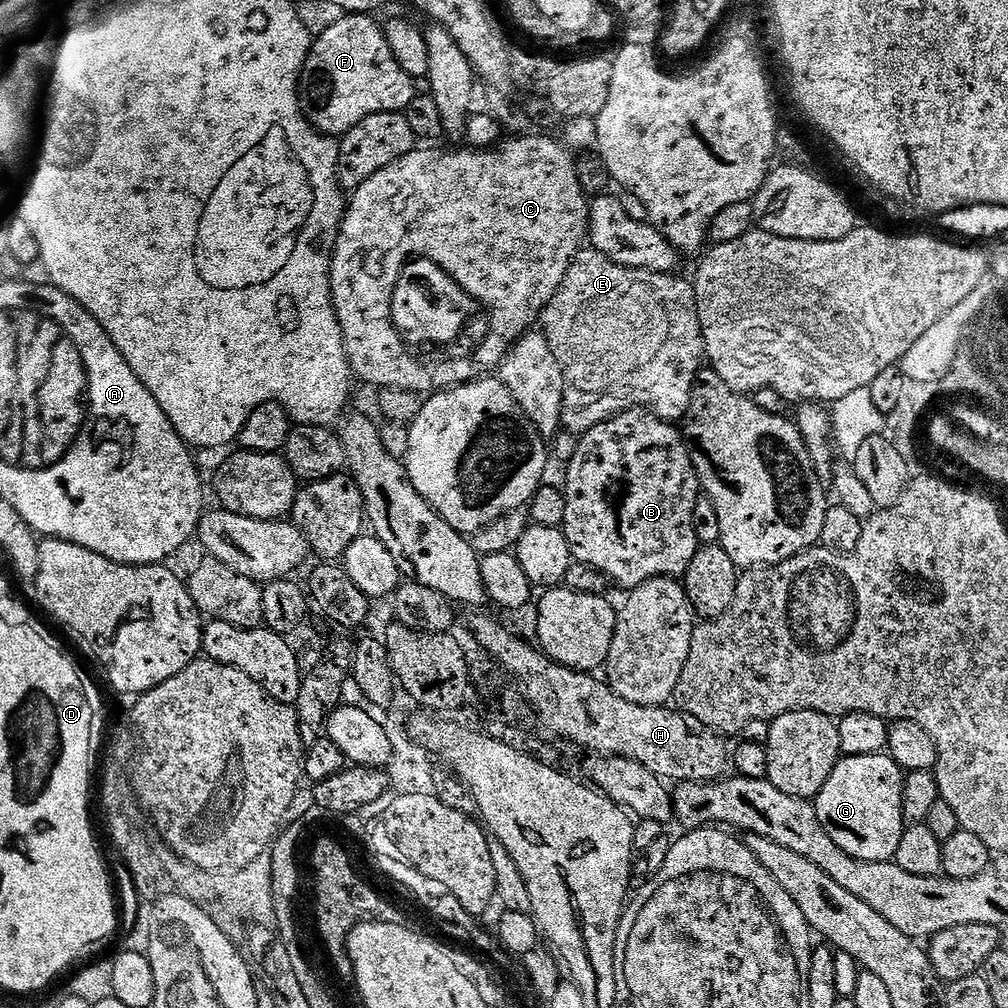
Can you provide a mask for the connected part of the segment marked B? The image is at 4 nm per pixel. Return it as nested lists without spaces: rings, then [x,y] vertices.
[[[627,408],[617,416],[610,417],[606,422],[594,426],[590,431],[579,437],[580,445],[568,464],[568,477],[562,483],[562,491],[565,498],[565,520],[562,525],[564,537],[568,539],[568,545],[573,557],[600,572],[605,572],[616,584],[621,584],[624,590],[631,590],[646,583],[647,580],[660,577],[680,578],[685,575],[688,567],[694,562],[696,553],[702,547],[702,540],[696,537],[696,503],[702,500],[700,480],[696,477],[696,467],[692,464],[692,454],[681,429],[675,423],[669,422],[654,415],[649,408]]]

